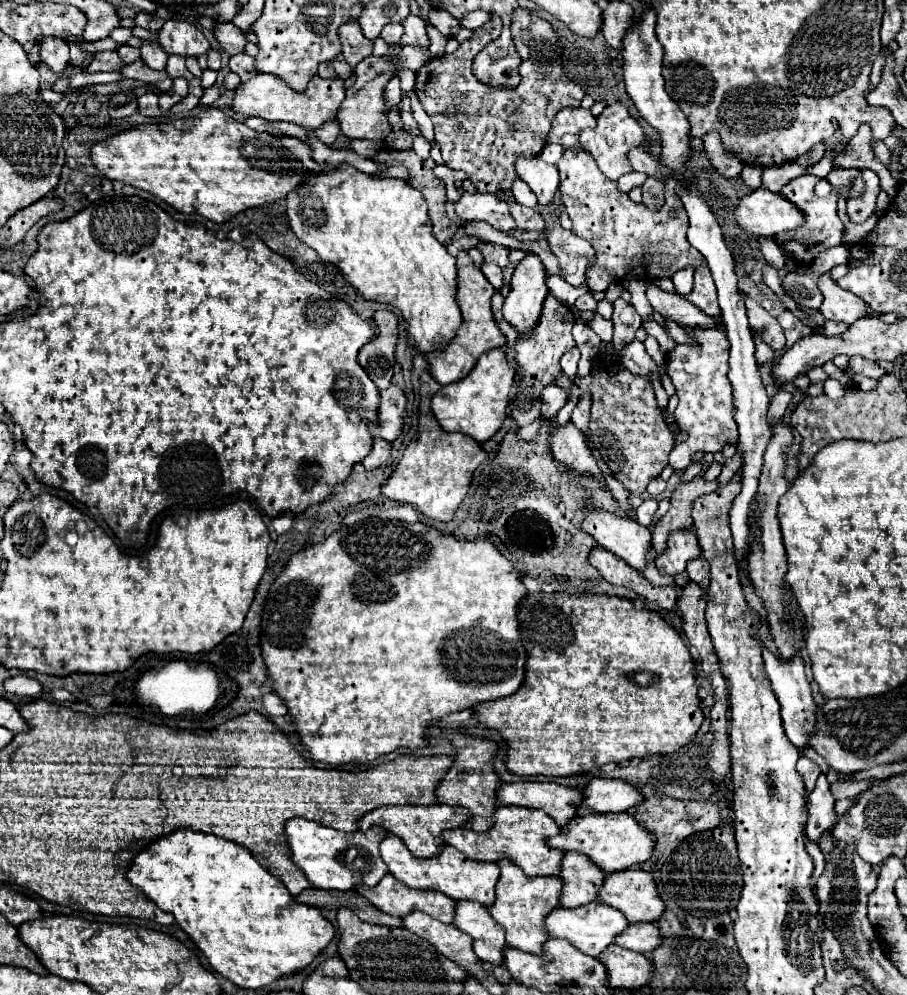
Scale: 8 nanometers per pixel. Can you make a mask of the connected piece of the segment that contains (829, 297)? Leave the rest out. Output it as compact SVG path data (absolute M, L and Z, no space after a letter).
M824 274L818 282L824 302L820 312L824 314L826 320L834 322L844 322L852 326L856 320L870 316L870 308L866 306L864 300L860 300L856 294L850 294L848 290L842 290L836 286L836 282L830 278L830 274Z

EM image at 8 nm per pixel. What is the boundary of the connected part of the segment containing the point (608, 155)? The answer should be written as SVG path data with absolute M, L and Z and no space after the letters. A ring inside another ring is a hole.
M620 102L606 106L606 110L598 116L598 124L596 128L586 128L580 132L580 144L584 150L588 150L596 164L602 166L602 172L606 178L610 180L618 180L622 174L632 172L632 166L628 162L628 150L634 146L646 146L646 150L650 148L646 144L646 134L642 130L642 126L630 116L628 108Z

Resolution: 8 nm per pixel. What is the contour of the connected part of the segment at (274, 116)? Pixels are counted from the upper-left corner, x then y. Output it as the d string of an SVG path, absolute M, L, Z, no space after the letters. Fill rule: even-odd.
M256 74L252 80L242 82L236 88L230 108L242 118L260 116L268 122L292 122L306 130L316 130L326 120L332 120L336 116L336 110L342 100L344 100L344 82L340 78L324 80L318 76L308 84L308 90L304 94L296 94L294 90L288 90L284 82L272 78L272 74Z

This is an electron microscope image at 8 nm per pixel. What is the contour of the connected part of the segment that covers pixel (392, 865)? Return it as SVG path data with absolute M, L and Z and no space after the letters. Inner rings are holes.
M388 834L382 840L380 852L382 852L384 862L388 864L390 874L394 878L398 878L400 882L406 882L406 886L440 890L454 900L472 900L472 902L480 902L482 906L492 906L494 886L496 886L496 880L500 876L500 868L498 868L496 862L470 860L460 850L456 850L452 846L444 846L440 856L436 856L436 858L416 858L406 848L406 844L394 834Z

